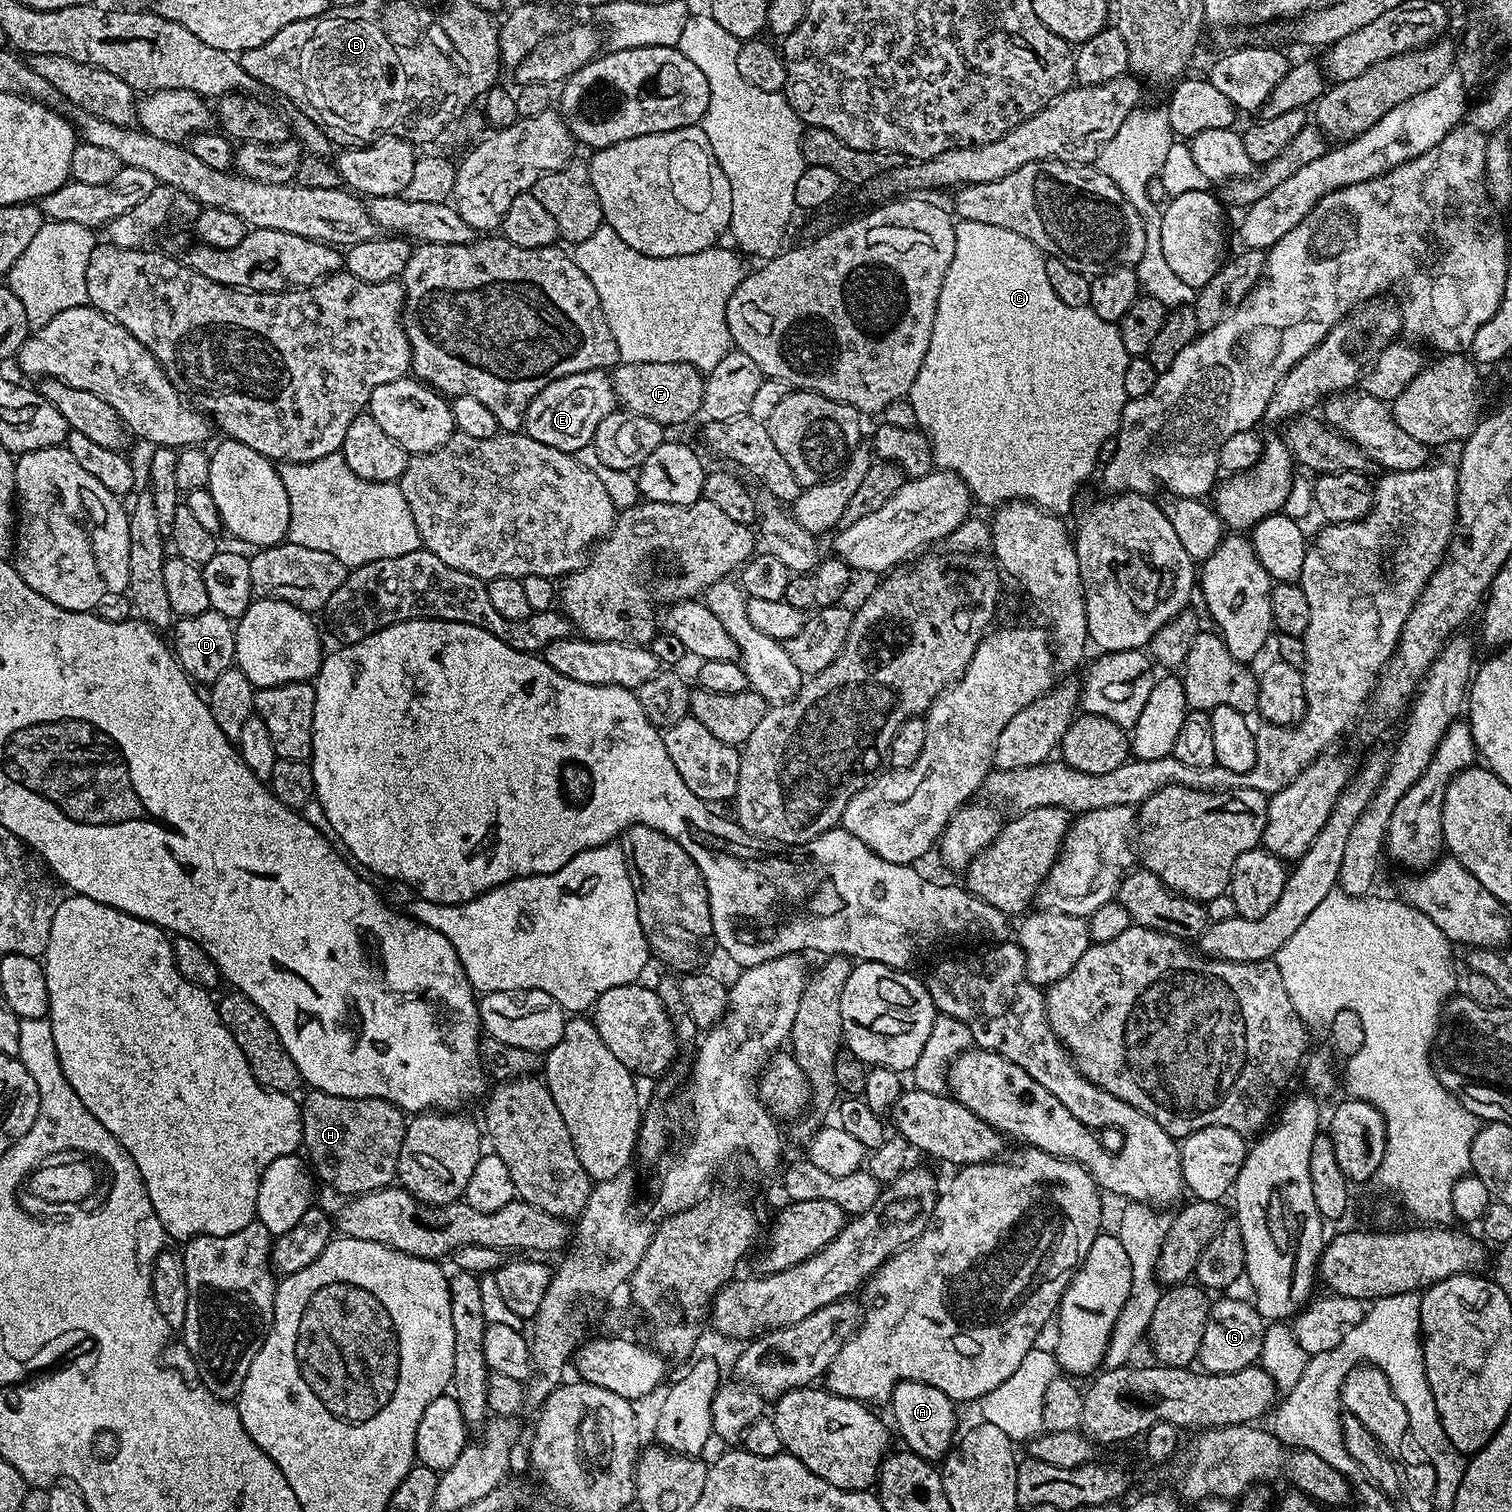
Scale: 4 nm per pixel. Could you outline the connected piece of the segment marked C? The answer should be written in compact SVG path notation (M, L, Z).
M960 220L956 226L954 260L950 262L950 270L946 270L946 278L938 294L930 350L926 350L922 370L918 370L918 378L914 378L914 386L906 398L912 403L920 431L927 435L932 444L935 467L961 476L979 503L981 500L984 504L999 506L1009 500L1031 500L1049 513L1065 514L1072 508L1072 499L1075 498L1080 483L1095 470L1096 459L1099 458L1104 443L1107 440L1109 443L1120 430L1120 415L1125 402L1129 400L1124 381L1130 357L1126 346L1122 346L1120 329L1113 321L1098 318L1098 314L1088 308L1066 306L1066 302L1062 302L1062 298L1054 294L1054 286L1050 286L1050 278L1046 278L1044 273L1045 259L1043 252L1039 252L1029 240L1022 238L1022 234L1014 234L1014 230L1002 230L1002 226L986 226L986 222Z

